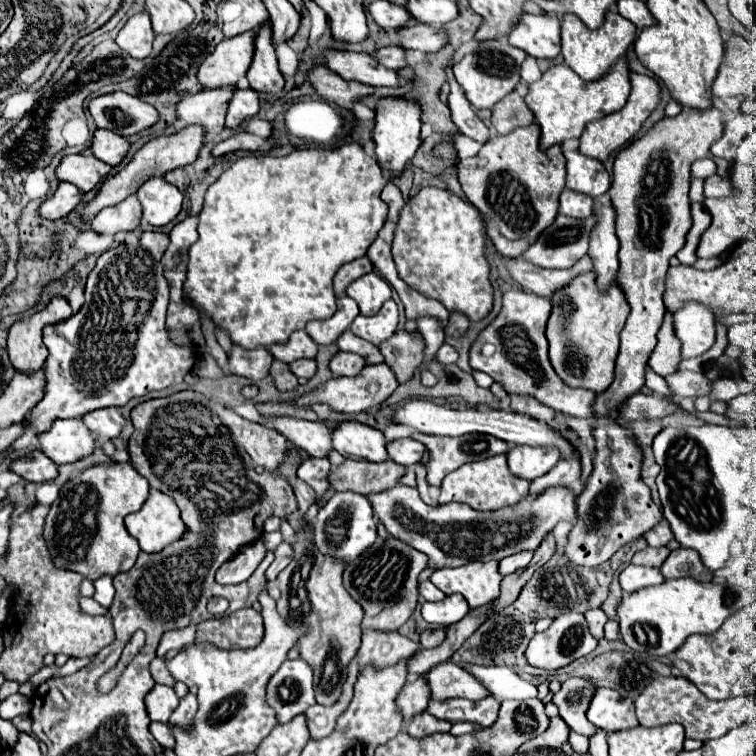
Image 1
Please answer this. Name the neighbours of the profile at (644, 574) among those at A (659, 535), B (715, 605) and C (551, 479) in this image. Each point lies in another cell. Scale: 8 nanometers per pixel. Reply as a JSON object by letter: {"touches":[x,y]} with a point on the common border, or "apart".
{"A":"apart","B":{"touches":[644,586]},"C":"apart"}

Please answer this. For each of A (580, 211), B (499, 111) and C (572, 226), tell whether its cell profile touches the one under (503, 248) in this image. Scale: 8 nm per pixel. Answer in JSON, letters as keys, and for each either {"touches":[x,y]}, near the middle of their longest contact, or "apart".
{"A":{"touches":[558,199]},"B":{"touches":[513,130]},"C":{"touches":[539,235]}}

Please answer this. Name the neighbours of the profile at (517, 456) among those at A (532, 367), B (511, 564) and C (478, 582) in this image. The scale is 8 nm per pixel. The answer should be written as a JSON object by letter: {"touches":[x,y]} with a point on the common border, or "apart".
{"A":"apart","B":"apart","C":"apart"}

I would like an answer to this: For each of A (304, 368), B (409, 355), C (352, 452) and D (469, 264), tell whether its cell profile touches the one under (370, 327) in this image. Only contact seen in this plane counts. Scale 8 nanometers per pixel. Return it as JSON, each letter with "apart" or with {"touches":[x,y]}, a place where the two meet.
{"A":"apart","B":{"touches":[386,338]},"C":"apart","D":"apart"}

